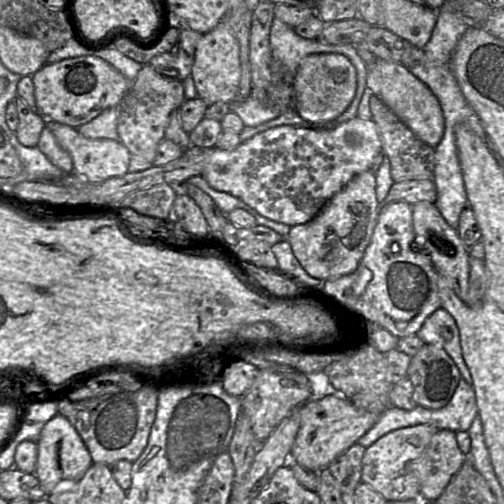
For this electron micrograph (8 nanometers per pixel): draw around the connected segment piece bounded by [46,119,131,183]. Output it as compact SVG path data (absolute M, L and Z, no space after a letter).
M46 119L46 127L50 129L57 143L72 158L74 173L89 183L101 183L110 178L121 177L128 172L131 154L119 140L88 139L83 137L77 128L70 127Z

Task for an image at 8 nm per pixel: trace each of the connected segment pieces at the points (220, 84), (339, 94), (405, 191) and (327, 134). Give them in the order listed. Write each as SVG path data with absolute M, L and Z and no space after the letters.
M222 21L199 40L190 75L198 97L208 105L216 102L230 104L237 99L241 80L239 43Z
M311 54L300 62L295 73L293 86L293 107L304 120L311 123L333 120L349 107L355 96L357 88L356 68L343 54Z
M405 180L394 182L381 206L398 201L410 205L421 201L435 203L436 199L437 191L433 180Z
M358 116L341 123L332 130L316 130L292 125L282 125L267 129L254 135L249 140L240 143L234 150L222 150L215 147L204 149L205 166L202 177L217 191L228 193L255 209L262 216L275 222L286 224L290 227L306 224L311 221L337 192L346 186L354 177L362 172L370 170L374 158L382 151L382 143L376 123L370 119L365 120Z

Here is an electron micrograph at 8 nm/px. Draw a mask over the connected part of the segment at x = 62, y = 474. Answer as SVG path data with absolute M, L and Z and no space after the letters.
M57 413L41 430L37 442L38 454L34 474L46 494L55 490L57 484L65 480L79 481L93 461L83 440L70 421Z

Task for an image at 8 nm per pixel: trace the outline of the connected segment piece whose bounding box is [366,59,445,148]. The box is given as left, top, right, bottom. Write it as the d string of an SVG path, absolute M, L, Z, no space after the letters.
M377 59L375 63L367 67L366 85L416 137L436 148L445 132L445 119L441 105L432 91L408 68L397 62Z

